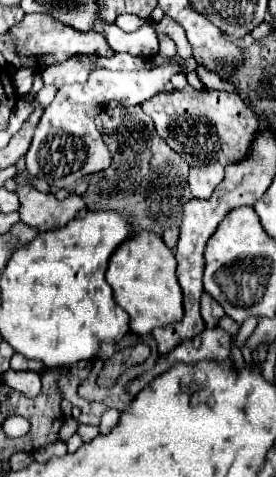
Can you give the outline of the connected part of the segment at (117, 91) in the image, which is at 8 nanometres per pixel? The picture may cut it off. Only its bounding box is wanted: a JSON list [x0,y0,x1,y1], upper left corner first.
[26,61,180,189]

